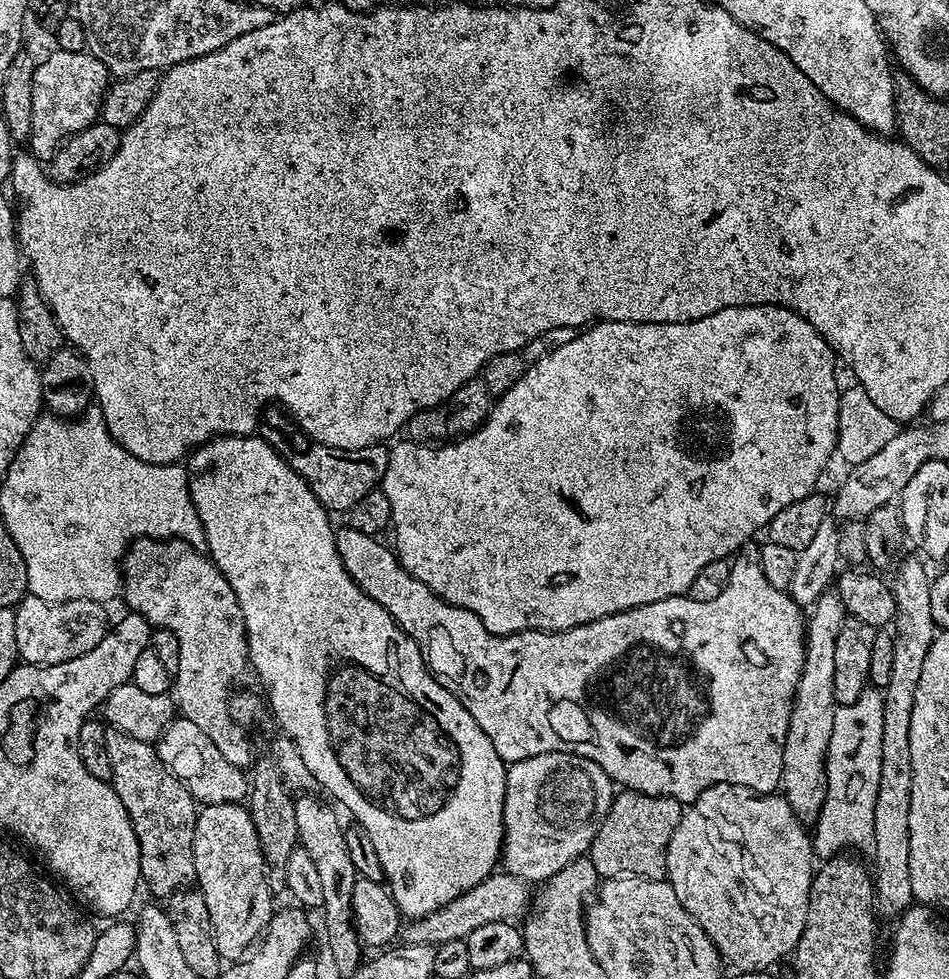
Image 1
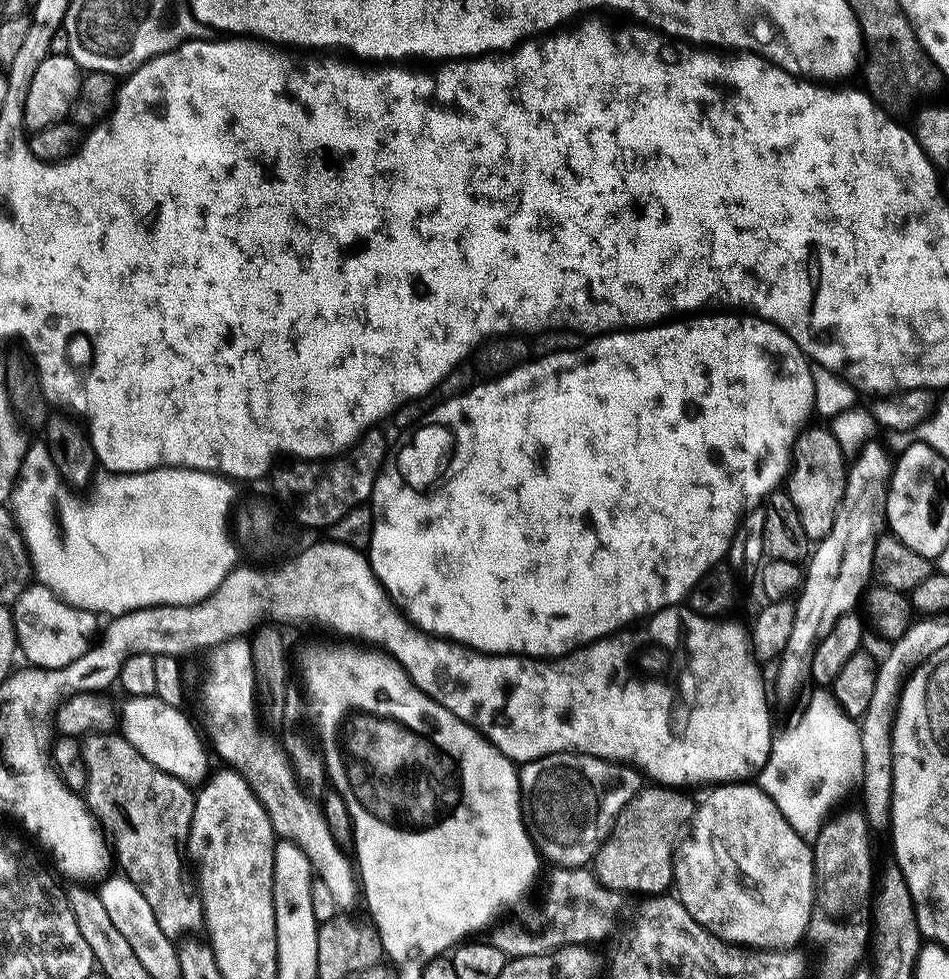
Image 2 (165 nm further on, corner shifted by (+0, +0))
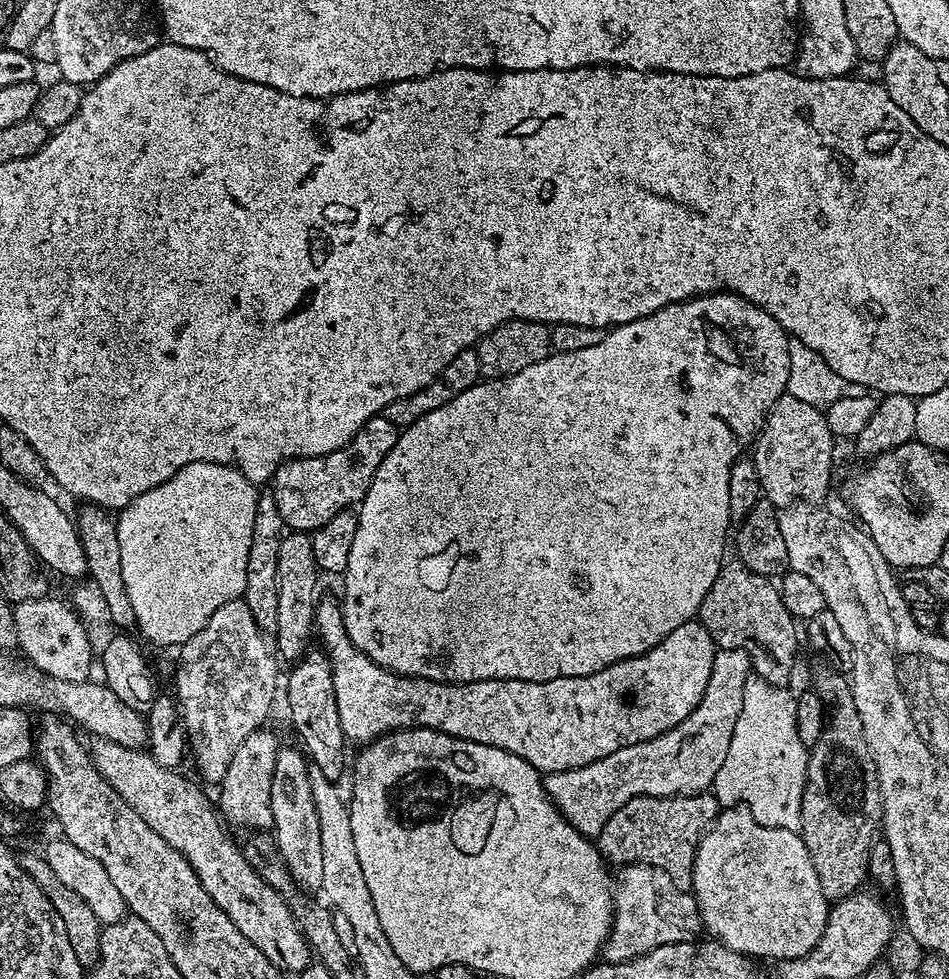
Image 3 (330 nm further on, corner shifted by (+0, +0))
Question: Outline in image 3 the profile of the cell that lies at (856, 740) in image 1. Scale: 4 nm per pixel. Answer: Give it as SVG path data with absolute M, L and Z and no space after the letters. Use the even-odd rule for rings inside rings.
M759 678L748 679L746 694L742 694L742 714L738 714L738 722L734 722L734 738L730 738L730 751L726 754L726 762L722 762L722 770L718 770L711 791L721 806L743 805L748 808L750 814L754 814L754 818L762 822L762 826L799 832L802 794L808 777L809 749L799 737L796 725L797 697L793 694L791 696L788 690L787 687L768 684Z

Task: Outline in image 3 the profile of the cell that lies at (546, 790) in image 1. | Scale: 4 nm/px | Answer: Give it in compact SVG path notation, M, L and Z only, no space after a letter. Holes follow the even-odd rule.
M719 649L714 658L710 678L706 682L706 694L702 702L685 720L678 722L678 726L658 738L650 738L646 742L638 742L622 750L614 750L614 754L598 762L590 762L574 770L547 773L543 777L546 794L570 826L574 826L586 837L596 838L599 837L602 826L606 826L606 822L610 822L613 814L622 810L622 806L626 806L630 798L696 796L699 792L709 791L716 780L718 770L722 770L722 762L726 762L726 754L730 751L730 738L734 738L734 722L738 722L738 714L742 714L742 694L746 694L746 682L752 675L752 660L742 650Z

